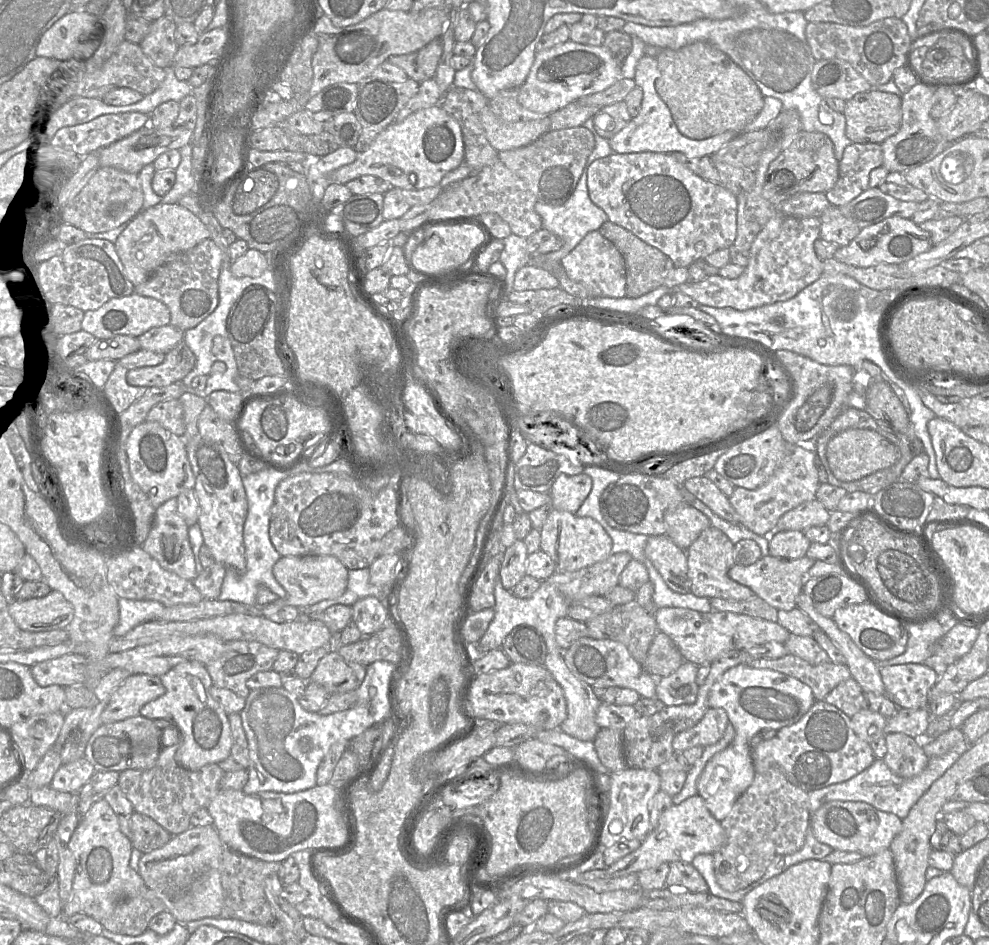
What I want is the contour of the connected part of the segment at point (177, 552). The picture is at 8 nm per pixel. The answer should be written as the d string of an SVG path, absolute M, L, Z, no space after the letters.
M171 498L156 508L151 529L141 546L165 570L189 581L193 581L198 575L189 541L188 526L178 514L176 498Z

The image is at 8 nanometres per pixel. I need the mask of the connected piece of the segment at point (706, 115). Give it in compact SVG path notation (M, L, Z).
M697 41L676 50L664 48L655 59L659 68L656 91L670 109L680 133L690 139L703 140L727 131L742 132L764 106L764 96L756 83L729 56L707 42Z

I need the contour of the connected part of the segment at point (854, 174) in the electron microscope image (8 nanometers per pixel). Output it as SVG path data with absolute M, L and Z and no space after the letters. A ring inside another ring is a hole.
M851 143L839 161L836 184L825 193L832 206L841 207L869 188L870 172L882 166L883 153L878 143Z

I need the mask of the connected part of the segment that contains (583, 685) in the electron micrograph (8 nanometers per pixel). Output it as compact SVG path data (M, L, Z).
M562 653L547 654L543 666L561 686L565 697L567 716L559 729L579 740L593 741L600 729L595 717L601 699L593 693L591 685L571 673Z

